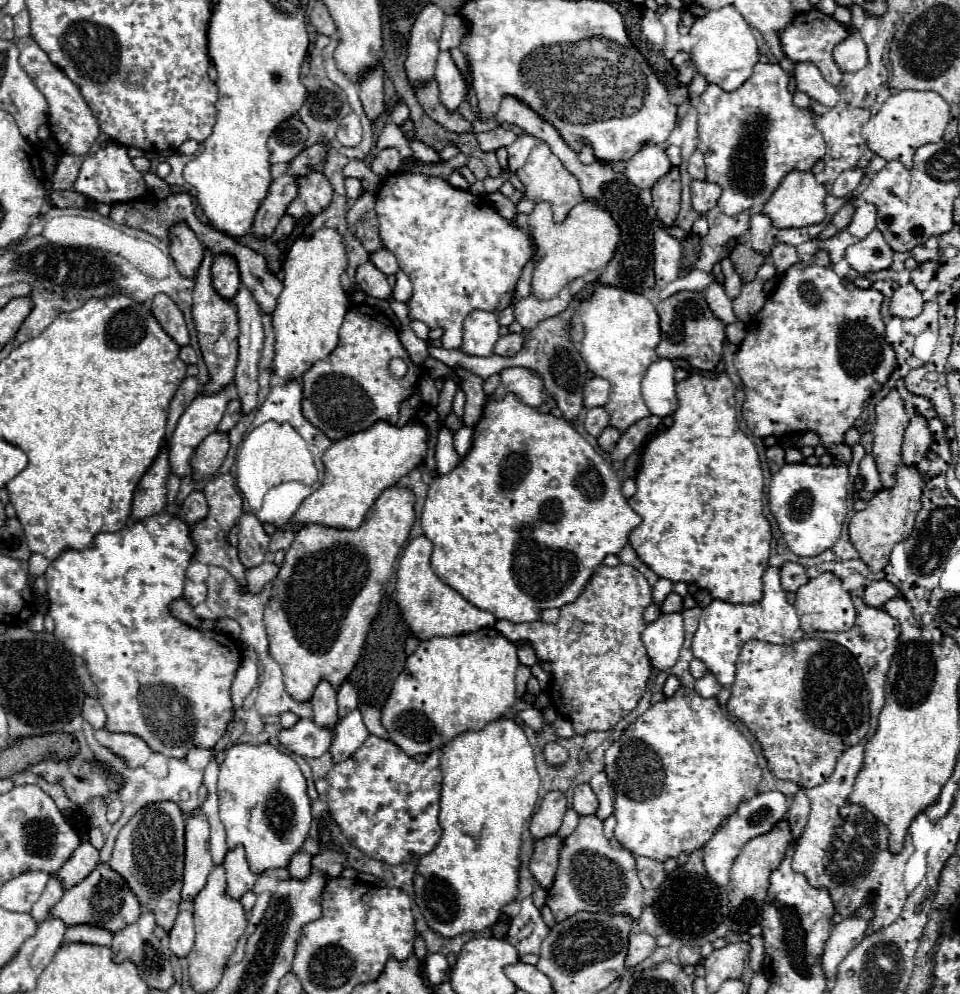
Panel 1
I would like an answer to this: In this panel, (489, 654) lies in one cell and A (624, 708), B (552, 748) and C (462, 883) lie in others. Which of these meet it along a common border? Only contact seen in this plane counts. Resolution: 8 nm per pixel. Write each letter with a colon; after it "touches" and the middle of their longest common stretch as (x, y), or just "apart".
A: touches (503, 636)
B: apart
C: touches (473, 730)

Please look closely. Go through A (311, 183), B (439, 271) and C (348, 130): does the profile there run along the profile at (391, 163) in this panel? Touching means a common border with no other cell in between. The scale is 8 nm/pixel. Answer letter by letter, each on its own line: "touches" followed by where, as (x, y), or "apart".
A: apart
B: touches (391, 173)
C: apart

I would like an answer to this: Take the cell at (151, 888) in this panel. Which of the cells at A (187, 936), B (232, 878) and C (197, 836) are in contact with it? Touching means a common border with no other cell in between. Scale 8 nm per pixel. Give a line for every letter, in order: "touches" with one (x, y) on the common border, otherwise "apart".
A: touches (174, 921)
B: apart
C: touches (184, 857)

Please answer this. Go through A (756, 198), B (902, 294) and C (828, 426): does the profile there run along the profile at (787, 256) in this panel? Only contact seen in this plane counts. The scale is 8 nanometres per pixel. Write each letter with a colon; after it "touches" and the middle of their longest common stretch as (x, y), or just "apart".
A: apart
B: apart
C: touches (788, 267)

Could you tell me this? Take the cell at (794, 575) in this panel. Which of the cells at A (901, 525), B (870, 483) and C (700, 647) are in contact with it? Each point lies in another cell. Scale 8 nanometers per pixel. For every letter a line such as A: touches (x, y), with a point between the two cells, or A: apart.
A: apart
B: apart
C: touches (780, 582)

